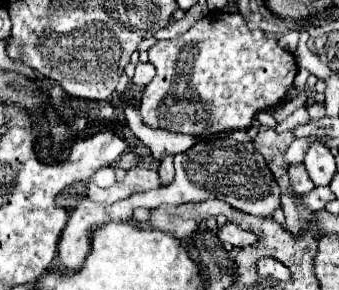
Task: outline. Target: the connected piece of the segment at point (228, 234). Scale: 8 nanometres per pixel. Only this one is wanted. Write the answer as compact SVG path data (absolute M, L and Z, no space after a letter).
M226 222L224 226L218 226L216 234L222 242L230 242L232 246L238 246L238 248L250 246L250 244L256 242L256 236L252 232L246 232L246 230L242 230L242 228L238 228L236 224L230 224L230 222Z

